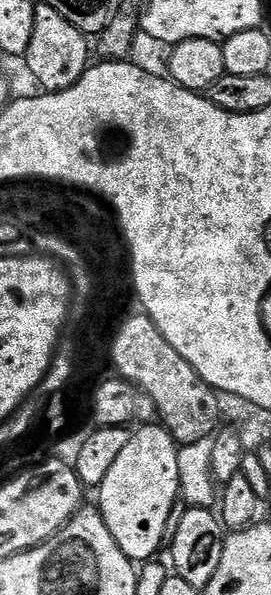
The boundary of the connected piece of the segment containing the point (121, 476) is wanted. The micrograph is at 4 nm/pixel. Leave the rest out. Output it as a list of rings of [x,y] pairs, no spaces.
[[[163,425],[156,427],[140,427],[129,434],[126,449],[118,453],[114,465],[110,465],[110,473],[106,473],[106,481],[98,488],[98,506],[100,516],[106,521],[106,529],[110,529],[110,537],[118,541],[118,549],[126,553],[133,561],[148,561],[160,546],[166,543],[166,520],[170,517],[170,509],[180,499],[180,482],[178,481],[178,444]]]

